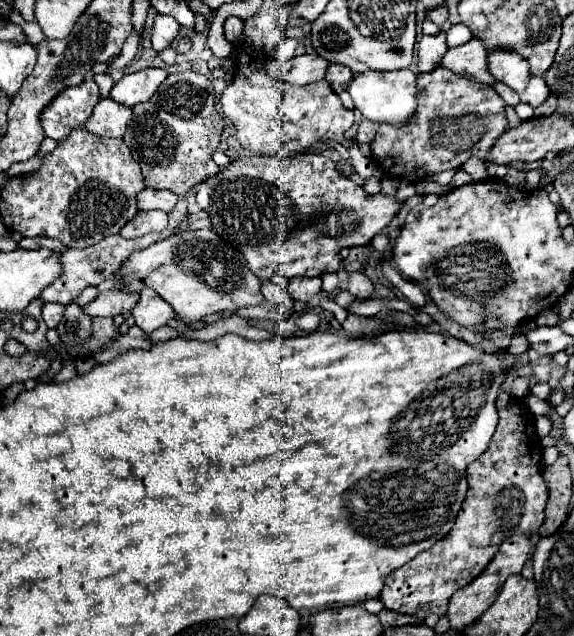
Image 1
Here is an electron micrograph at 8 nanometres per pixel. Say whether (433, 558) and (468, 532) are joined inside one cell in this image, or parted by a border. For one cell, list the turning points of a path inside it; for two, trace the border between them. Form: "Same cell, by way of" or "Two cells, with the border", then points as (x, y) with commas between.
Same cell, by way of (436, 559)

